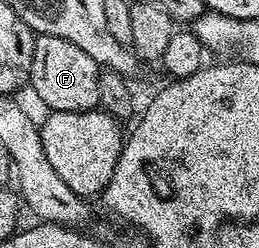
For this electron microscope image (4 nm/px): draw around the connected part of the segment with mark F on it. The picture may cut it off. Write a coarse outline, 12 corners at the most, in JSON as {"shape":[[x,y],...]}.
{"shape":[[67,38],[33,41],[49,112],[92,112],[102,69]]}

